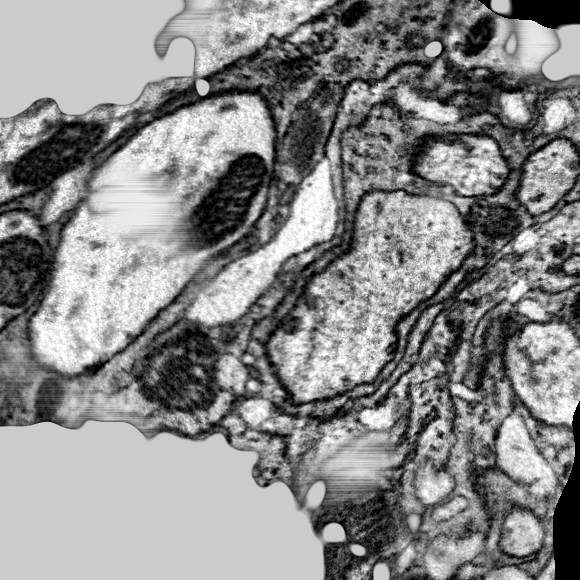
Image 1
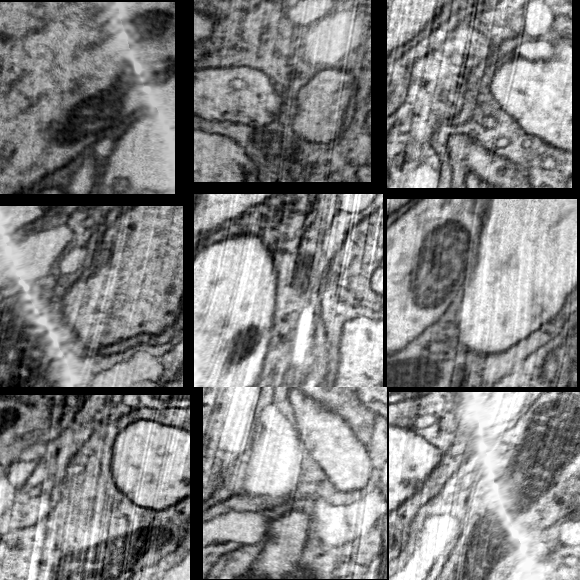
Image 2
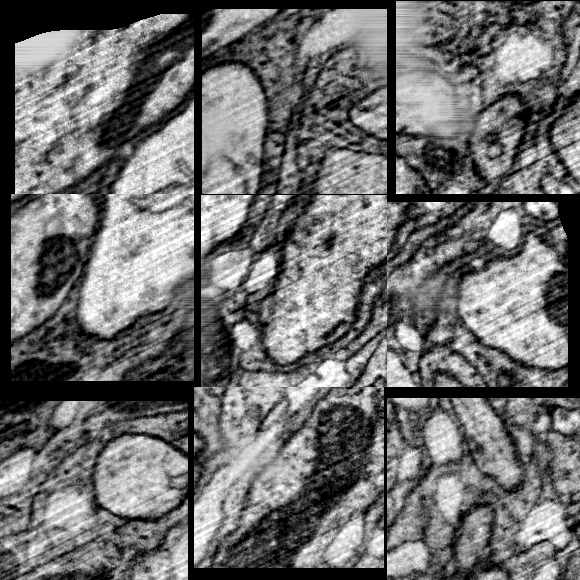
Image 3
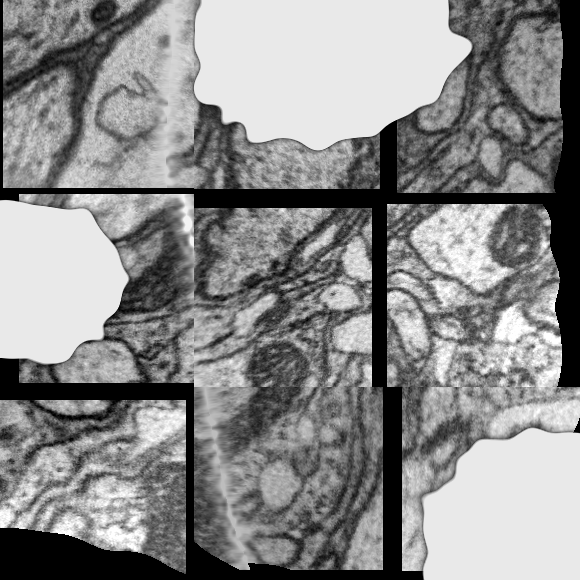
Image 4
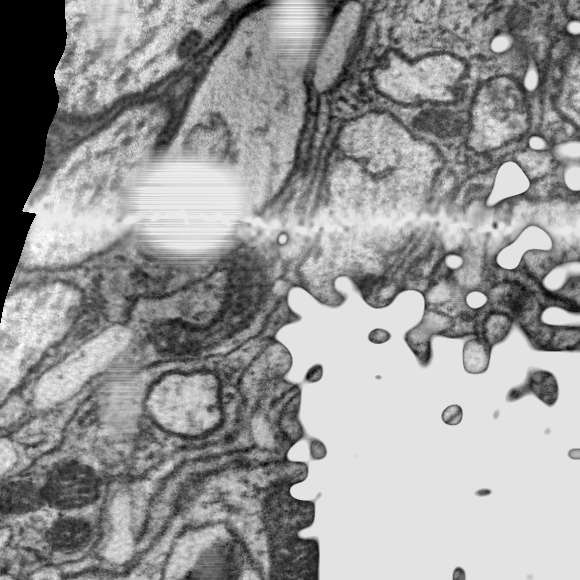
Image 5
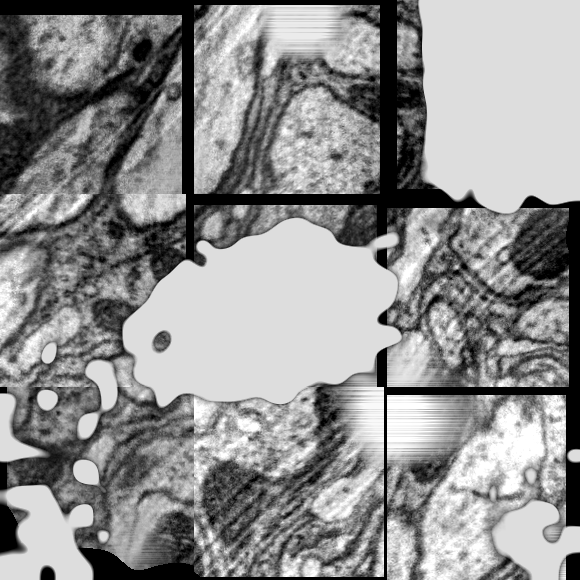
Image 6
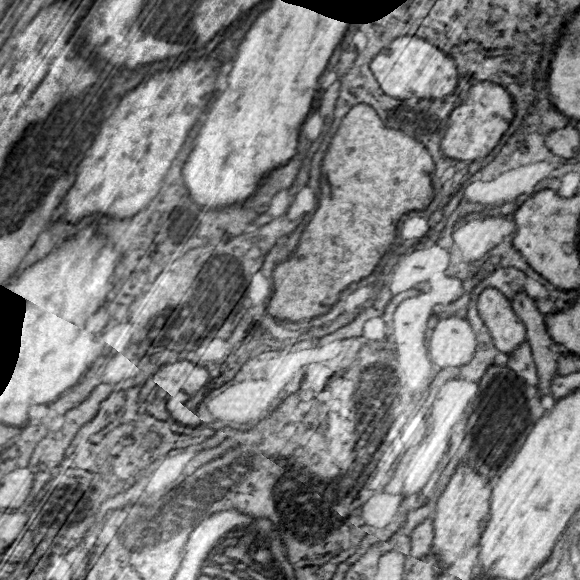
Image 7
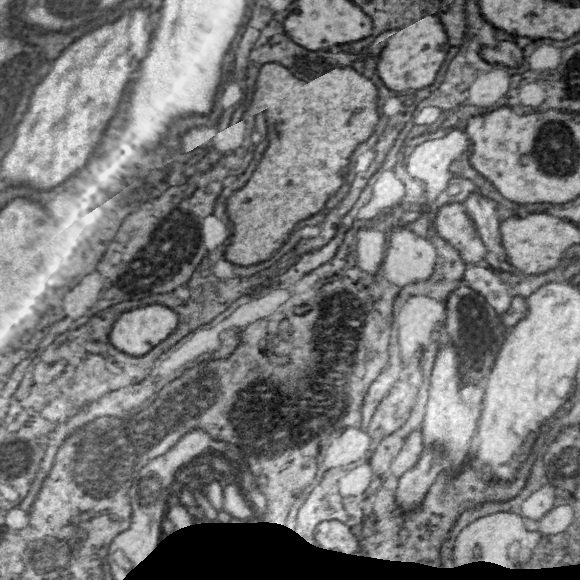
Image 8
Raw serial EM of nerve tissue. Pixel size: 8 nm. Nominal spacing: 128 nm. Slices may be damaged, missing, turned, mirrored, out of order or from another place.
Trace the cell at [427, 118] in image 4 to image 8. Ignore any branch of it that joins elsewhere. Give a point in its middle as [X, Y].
[414, 52]

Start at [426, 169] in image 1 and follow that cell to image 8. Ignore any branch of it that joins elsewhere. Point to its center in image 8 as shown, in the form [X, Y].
[324, 19]

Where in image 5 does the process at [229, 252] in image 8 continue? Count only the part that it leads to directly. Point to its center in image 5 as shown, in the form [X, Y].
[379, 180]

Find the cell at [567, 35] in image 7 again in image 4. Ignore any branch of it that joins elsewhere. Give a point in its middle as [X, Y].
[546, 65]

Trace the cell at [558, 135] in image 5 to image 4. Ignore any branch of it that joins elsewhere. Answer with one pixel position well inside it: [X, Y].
[510, 123]

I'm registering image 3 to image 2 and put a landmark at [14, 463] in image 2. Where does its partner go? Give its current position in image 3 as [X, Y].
[0, 491]

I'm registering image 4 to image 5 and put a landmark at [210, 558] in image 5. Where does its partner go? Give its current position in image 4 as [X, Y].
[80, 514]

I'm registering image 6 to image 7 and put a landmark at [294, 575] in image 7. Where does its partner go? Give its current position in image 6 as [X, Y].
[218, 551]

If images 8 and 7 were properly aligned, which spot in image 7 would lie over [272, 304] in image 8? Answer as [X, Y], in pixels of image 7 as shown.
[301, 360]

